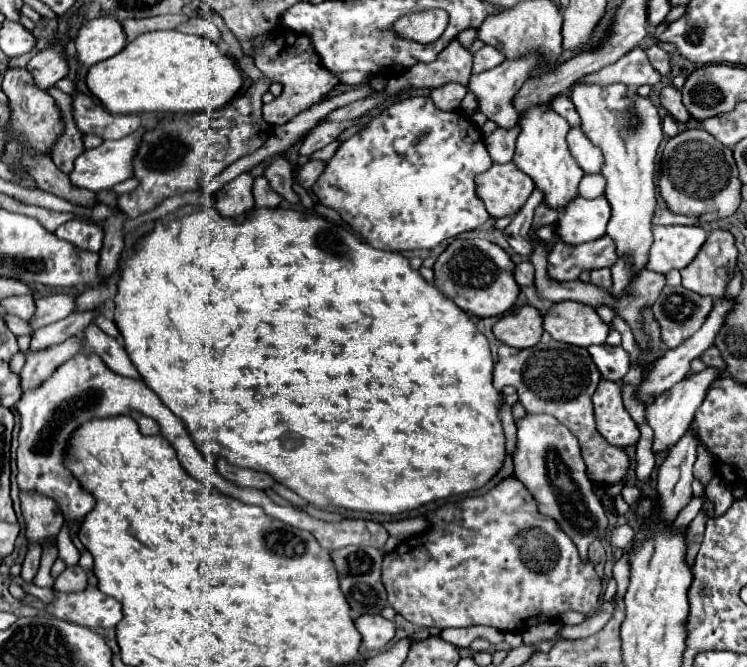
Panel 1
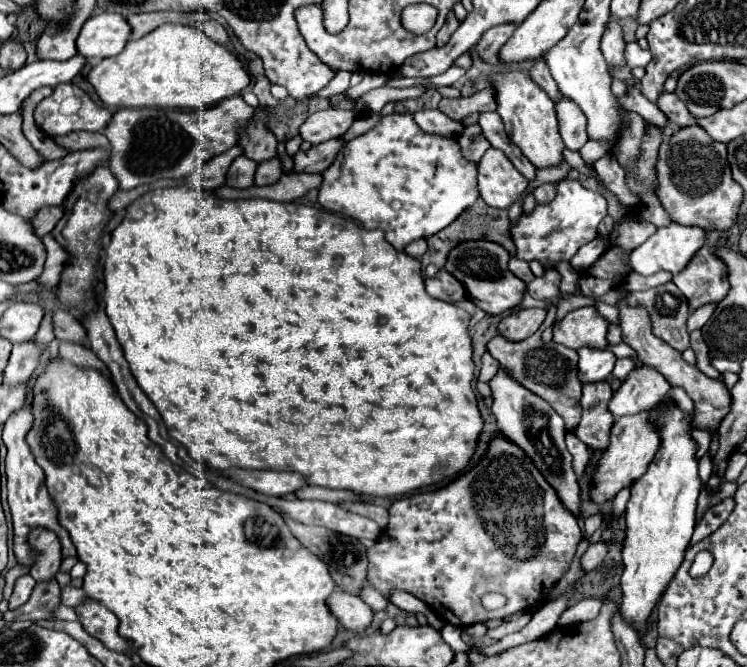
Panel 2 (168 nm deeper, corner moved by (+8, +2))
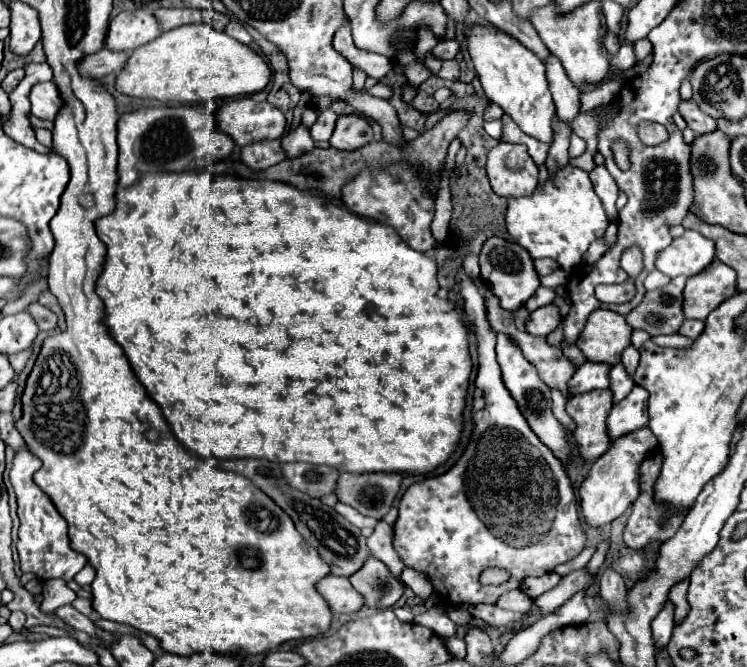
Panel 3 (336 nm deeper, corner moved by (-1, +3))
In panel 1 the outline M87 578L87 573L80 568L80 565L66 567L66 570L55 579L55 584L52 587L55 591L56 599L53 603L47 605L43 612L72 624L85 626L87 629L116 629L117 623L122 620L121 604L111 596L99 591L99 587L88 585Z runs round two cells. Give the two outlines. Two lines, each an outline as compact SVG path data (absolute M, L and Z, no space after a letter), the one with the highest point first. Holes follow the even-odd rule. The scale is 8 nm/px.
M80 565L66 567L66 570L55 579L55 584L53 584L52 588L55 592L65 594L82 592L88 585L87 578L87 573L80 568Z
M87 585L82 592L72 594L55 594L54 602L44 608L47 615L94 630L116 629L122 620L121 604L103 594L97 586Z

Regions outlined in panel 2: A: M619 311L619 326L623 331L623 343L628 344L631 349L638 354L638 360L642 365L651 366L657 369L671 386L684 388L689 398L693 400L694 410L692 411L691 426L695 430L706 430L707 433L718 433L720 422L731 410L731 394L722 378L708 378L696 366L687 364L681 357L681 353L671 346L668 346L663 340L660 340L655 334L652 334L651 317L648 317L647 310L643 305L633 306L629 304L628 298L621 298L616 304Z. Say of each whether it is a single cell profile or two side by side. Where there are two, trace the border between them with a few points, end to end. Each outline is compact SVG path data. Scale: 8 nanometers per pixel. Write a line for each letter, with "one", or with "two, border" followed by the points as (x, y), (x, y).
A: one

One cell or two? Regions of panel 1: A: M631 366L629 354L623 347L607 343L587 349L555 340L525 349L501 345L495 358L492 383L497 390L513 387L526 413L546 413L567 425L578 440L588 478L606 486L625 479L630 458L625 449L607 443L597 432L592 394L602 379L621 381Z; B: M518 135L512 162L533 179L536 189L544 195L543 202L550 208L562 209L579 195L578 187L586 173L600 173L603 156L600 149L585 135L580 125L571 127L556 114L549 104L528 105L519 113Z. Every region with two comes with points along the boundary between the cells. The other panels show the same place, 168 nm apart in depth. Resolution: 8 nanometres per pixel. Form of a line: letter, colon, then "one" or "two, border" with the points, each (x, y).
A: two, border (587, 349), (586, 351), (602, 378)
B: two, border (572, 127), (567, 132), (565, 139), (570, 154), (586, 172)

